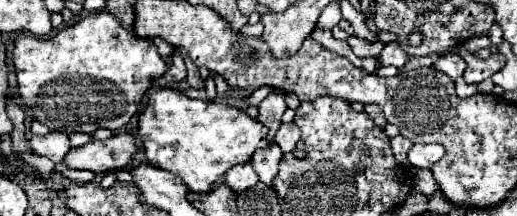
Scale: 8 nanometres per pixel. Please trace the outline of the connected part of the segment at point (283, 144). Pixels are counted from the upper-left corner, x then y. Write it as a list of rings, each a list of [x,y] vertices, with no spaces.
[[[291,122],[291,124],[283,124],[277,134],[275,134],[275,142],[279,144],[279,148],[283,150],[283,154],[289,154],[295,150],[295,144],[301,138],[301,130]]]

